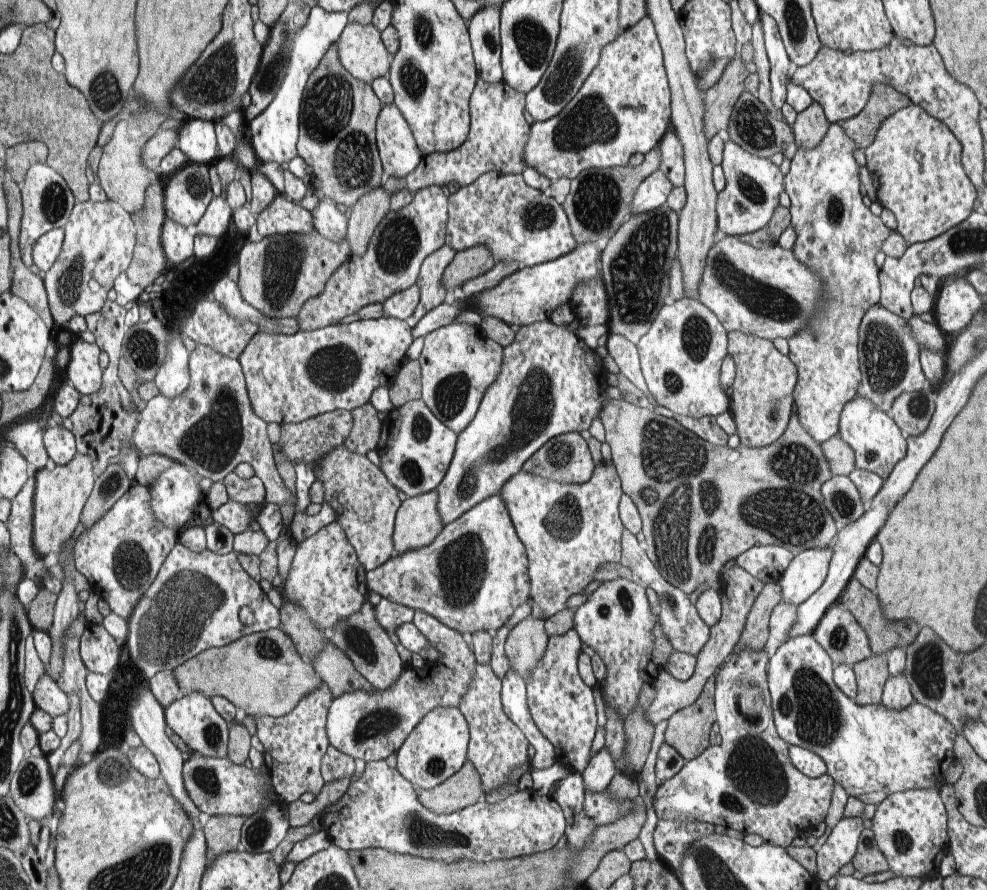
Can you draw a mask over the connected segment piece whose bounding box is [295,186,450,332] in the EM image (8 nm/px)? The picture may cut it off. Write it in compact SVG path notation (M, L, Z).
M440 186L423 188L415 193L410 204L400 210L390 210L372 235L367 251L363 255L348 258L328 279L327 286L314 299L308 300L303 310L295 318L300 331L318 330L327 326L340 324L350 314L356 314L369 304L384 302L398 292L410 288L419 279L423 263L435 250L446 242L446 227L450 224L450 192Z

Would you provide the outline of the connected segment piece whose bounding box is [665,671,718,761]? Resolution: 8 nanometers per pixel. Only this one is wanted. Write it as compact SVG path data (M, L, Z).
M718 671L708 679L700 696L688 707L675 712L668 719L666 744L672 745L684 760L700 756L708 748L708 734L716 720L715 682Z

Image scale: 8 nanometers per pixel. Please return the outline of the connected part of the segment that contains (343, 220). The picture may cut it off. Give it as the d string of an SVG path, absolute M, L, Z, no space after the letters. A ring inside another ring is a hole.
M320 198L318 205L312 210L315 230L322 233L328 240L344 240L347 235L348 213L342 213L337 208L336 200Z

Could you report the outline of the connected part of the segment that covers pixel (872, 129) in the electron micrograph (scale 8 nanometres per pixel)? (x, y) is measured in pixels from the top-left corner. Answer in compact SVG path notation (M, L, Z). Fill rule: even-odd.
M874 84L872 94L862 112L854 118L842 120L840 126L854 140L858 148L865 150L872 144L882 120L886 120L890 114L910 104L910 98L898 92L895 85Z

